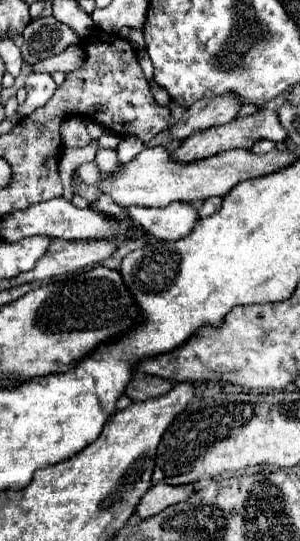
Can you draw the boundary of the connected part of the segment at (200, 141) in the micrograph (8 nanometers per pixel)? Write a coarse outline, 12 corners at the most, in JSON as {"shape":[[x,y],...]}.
{"shape":[[274,110],[224,126],[194,132],[178,150],[176,162],[210,158],[254,142],[284,140]]}

